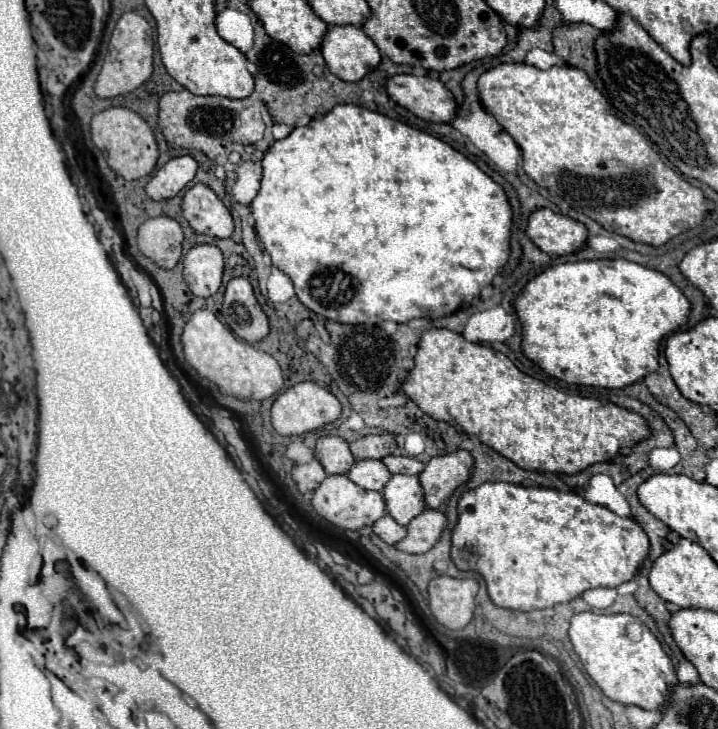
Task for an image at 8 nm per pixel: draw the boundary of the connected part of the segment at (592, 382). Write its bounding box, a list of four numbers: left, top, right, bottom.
[514,259,692,389]

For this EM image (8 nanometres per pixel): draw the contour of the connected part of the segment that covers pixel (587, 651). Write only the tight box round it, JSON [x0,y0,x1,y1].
[568,613,678,711]

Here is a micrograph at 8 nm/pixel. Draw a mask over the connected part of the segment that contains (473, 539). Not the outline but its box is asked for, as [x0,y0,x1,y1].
[452,483,650,611]

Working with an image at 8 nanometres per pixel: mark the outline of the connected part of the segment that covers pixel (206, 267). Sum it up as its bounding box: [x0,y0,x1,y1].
[184,245,224,297]

